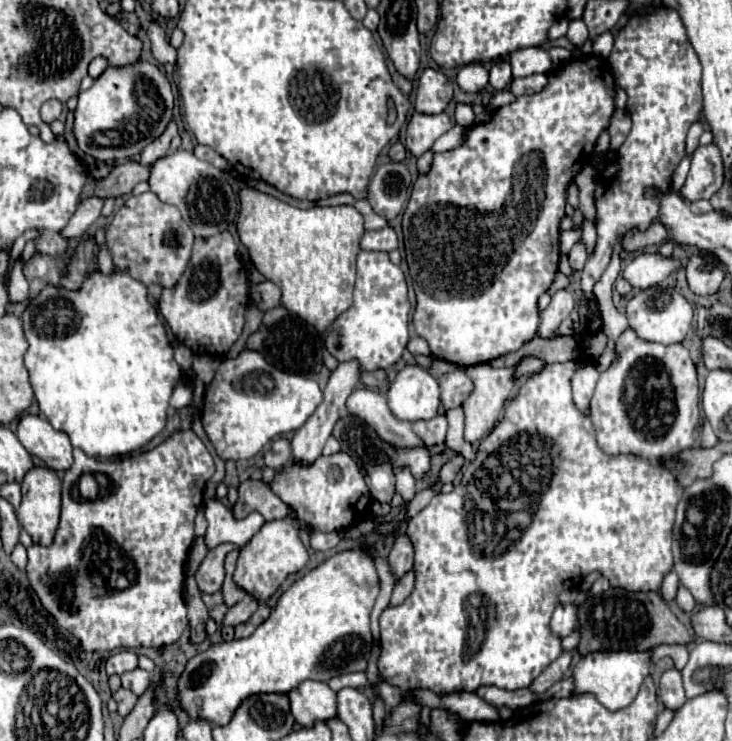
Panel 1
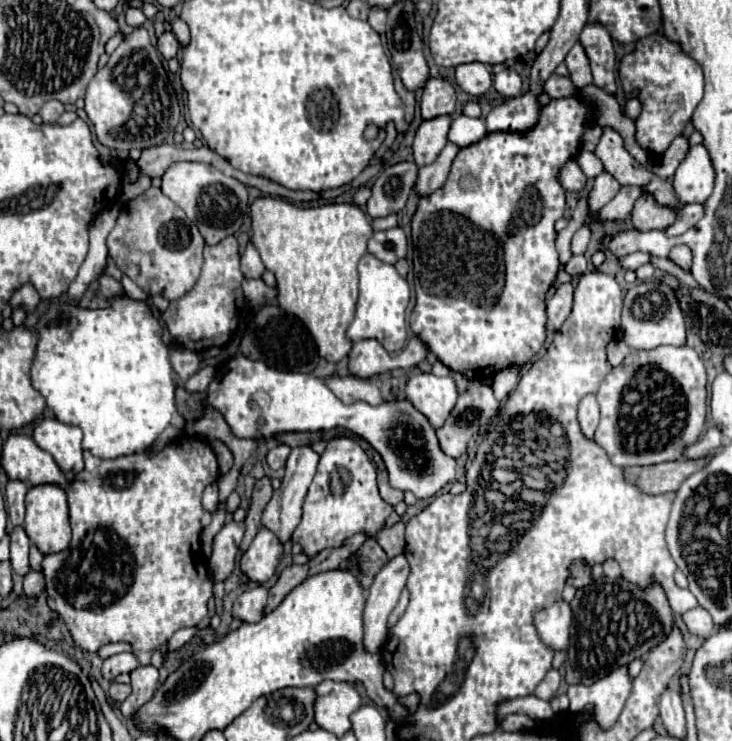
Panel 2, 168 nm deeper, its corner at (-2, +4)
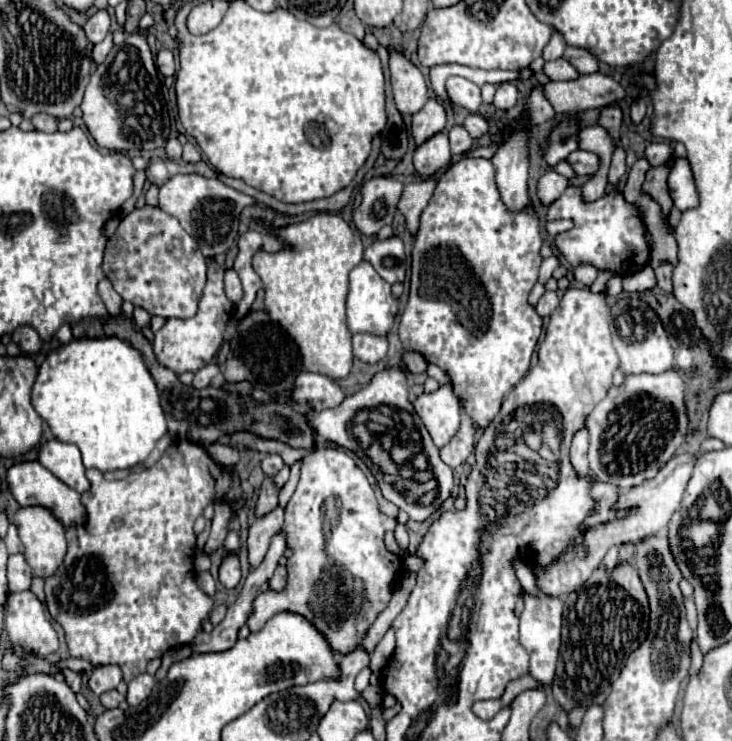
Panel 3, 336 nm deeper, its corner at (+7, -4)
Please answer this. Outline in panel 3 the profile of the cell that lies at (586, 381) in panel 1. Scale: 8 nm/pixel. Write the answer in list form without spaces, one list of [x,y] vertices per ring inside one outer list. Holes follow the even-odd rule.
[[[581,427],[581,429],[573,435],[573,443],[571,443],[571,463],[573,463],[573,467],[575,467],[581,475],[587,475],[587,473],[589,473],[587,447],[589,447],[589,431],[587,431],[587,427]]]

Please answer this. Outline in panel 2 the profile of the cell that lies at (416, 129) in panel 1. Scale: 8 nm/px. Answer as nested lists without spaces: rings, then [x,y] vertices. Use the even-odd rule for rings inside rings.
[[[448,115],[430,119],[430,121],[422,121],[422,125],[416,133],[414,145],[412,145],[418,167],[424,167],[424,165],[430,165],[436,161],[436,157],[448,143],[450,123],[452,123],[452,119]]]

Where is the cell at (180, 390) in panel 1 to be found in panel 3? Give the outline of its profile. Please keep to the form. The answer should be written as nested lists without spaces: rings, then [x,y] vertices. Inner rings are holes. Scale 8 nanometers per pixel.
[[[209,363],[209,365],[205,365],[203,369],[199,369],[199,371],[195,373],[195,379],[193,379],[191,385],[193,385],[195,389],[205,389],[217,373],[219,373],[219,367],[217,367],[215,363]]]

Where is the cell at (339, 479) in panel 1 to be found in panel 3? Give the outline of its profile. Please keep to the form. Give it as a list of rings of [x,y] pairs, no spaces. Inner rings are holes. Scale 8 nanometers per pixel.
[[[323,447],[309,453],[303,459],[299,485],[285,507],[283,531],[287,533],[287,547],[293,551],[287,559],[287,587],[281,593],[259,593],[253,601],[247,627],[251,631],[259,631],[275,613],[293,611],[311,619],[311,623],[315,623],[315,627],[319,627],[319,631],[327,635],[331,647],[335,647],[335,651],[339,651],[341,655],[351,651],[351,647],[357,647],[365,631],[387,607],[393,593],[391,585],[395,589],[399,581],[401,559],[395,553],[387,551],[383,543],[385,531],[393,531],[395,525],[397,521],[393,517],[387,517],[379,511],[377,499],[365,473],[345,451],[341,451],[339,447]]]

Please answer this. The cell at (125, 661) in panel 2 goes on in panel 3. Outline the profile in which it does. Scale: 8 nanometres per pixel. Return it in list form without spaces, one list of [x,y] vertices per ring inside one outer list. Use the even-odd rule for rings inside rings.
[[[97,665],[89,677],[89,687],[95,695],[111,691],[123,679],[123,671],[119,665]]]

